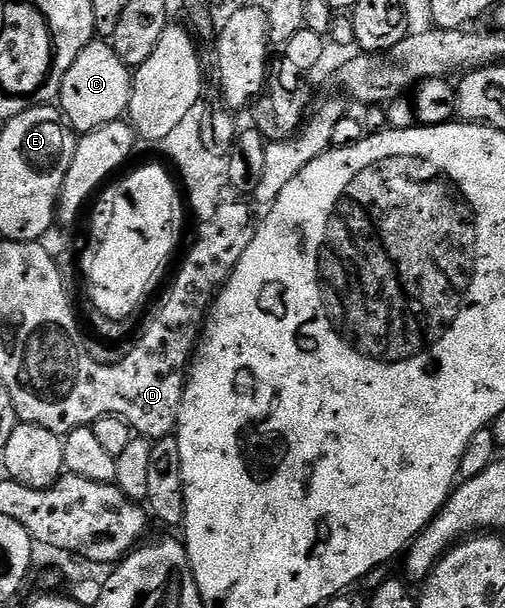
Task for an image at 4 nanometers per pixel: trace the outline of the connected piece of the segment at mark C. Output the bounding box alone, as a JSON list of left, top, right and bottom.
[57,41,132,133]

